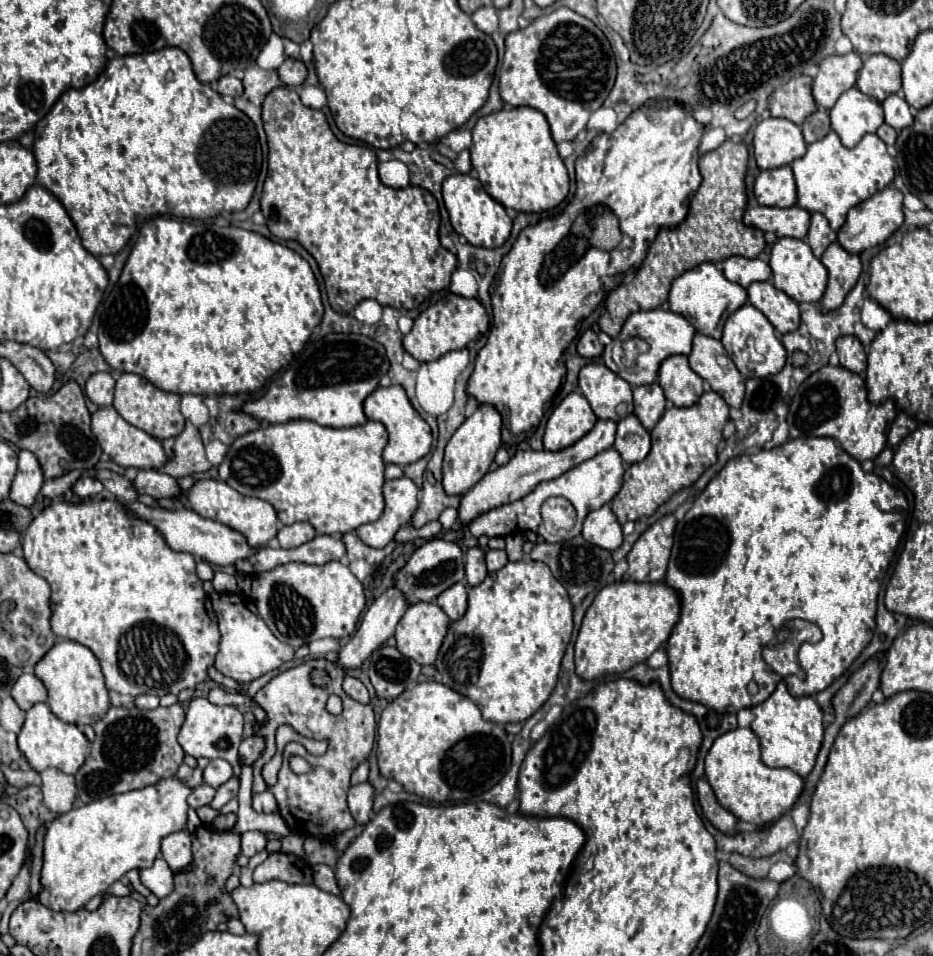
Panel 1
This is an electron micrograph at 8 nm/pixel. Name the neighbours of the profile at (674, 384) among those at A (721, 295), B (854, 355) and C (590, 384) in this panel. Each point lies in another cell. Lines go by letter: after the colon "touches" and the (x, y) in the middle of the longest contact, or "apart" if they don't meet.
A: apart
B: apart
C: apart

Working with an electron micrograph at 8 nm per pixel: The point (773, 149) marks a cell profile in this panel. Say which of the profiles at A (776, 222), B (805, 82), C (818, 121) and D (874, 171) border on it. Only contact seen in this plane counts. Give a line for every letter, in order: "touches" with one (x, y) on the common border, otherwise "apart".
A: apart
B: touches (788, 119)
C: touches (803, 135)
D: touches (801, 156)

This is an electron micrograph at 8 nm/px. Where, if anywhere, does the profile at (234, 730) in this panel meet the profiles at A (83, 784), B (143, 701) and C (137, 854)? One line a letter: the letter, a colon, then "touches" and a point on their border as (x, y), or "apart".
A: touches (179, 731)
B: apart
C: apart

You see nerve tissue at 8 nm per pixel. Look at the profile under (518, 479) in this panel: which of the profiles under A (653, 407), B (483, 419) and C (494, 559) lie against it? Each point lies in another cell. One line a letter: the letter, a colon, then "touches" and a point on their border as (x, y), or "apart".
A: apart
B: touches (476, 482)
C: apart

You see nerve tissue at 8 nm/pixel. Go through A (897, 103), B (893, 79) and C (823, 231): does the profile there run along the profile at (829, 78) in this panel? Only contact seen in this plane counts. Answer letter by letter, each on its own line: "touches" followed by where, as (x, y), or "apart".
A: apart
B: touches (859, 71)
C: apart

